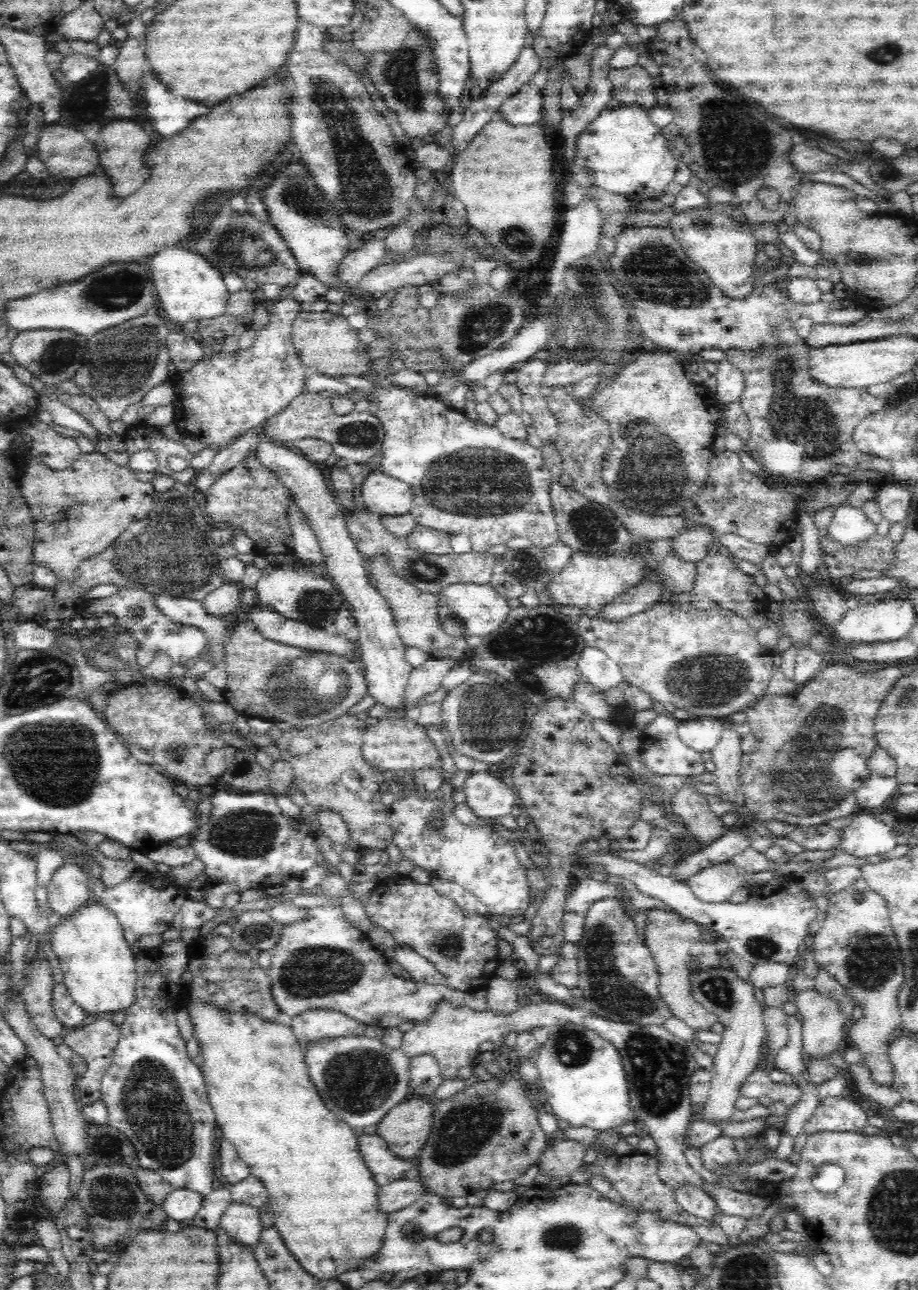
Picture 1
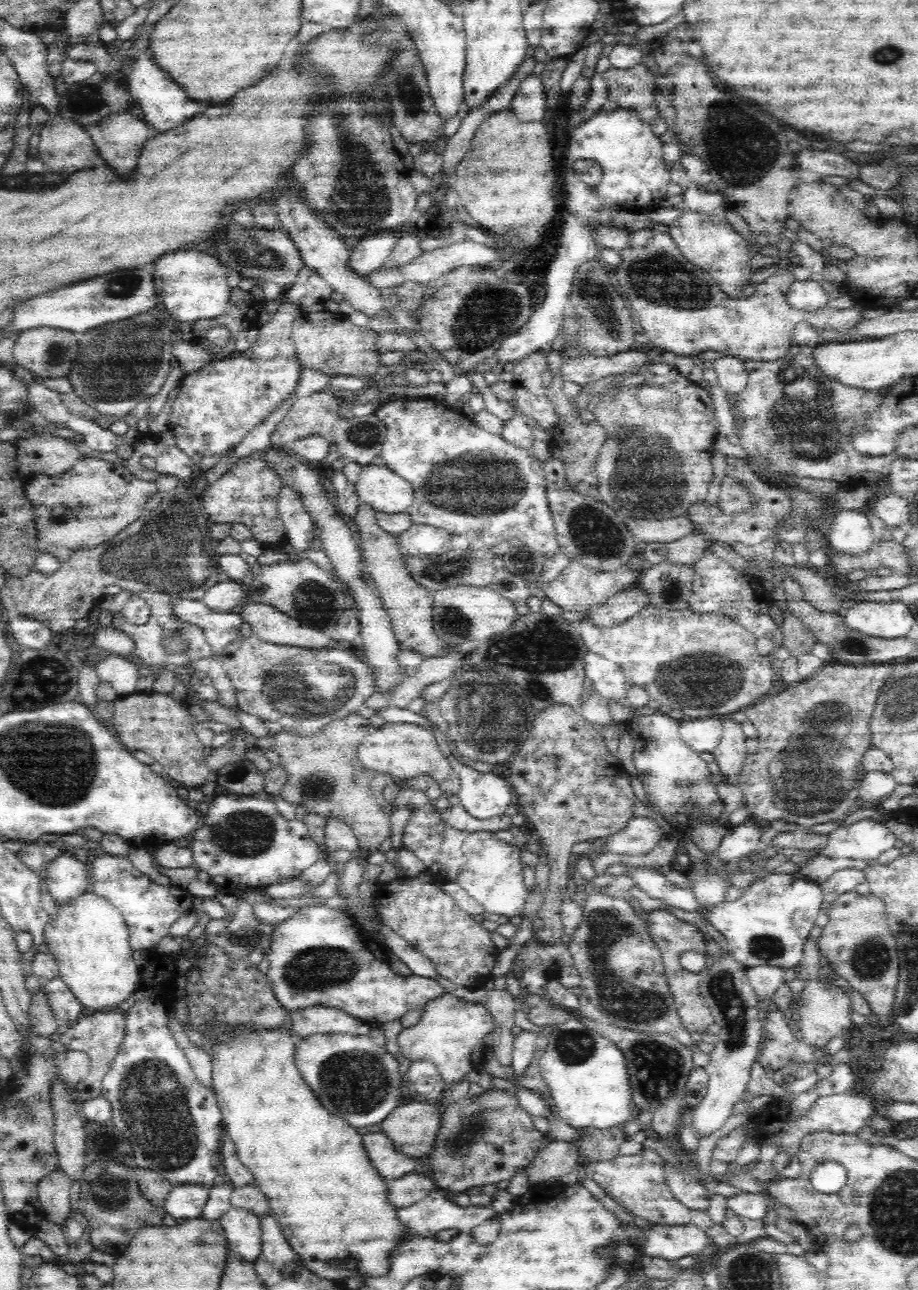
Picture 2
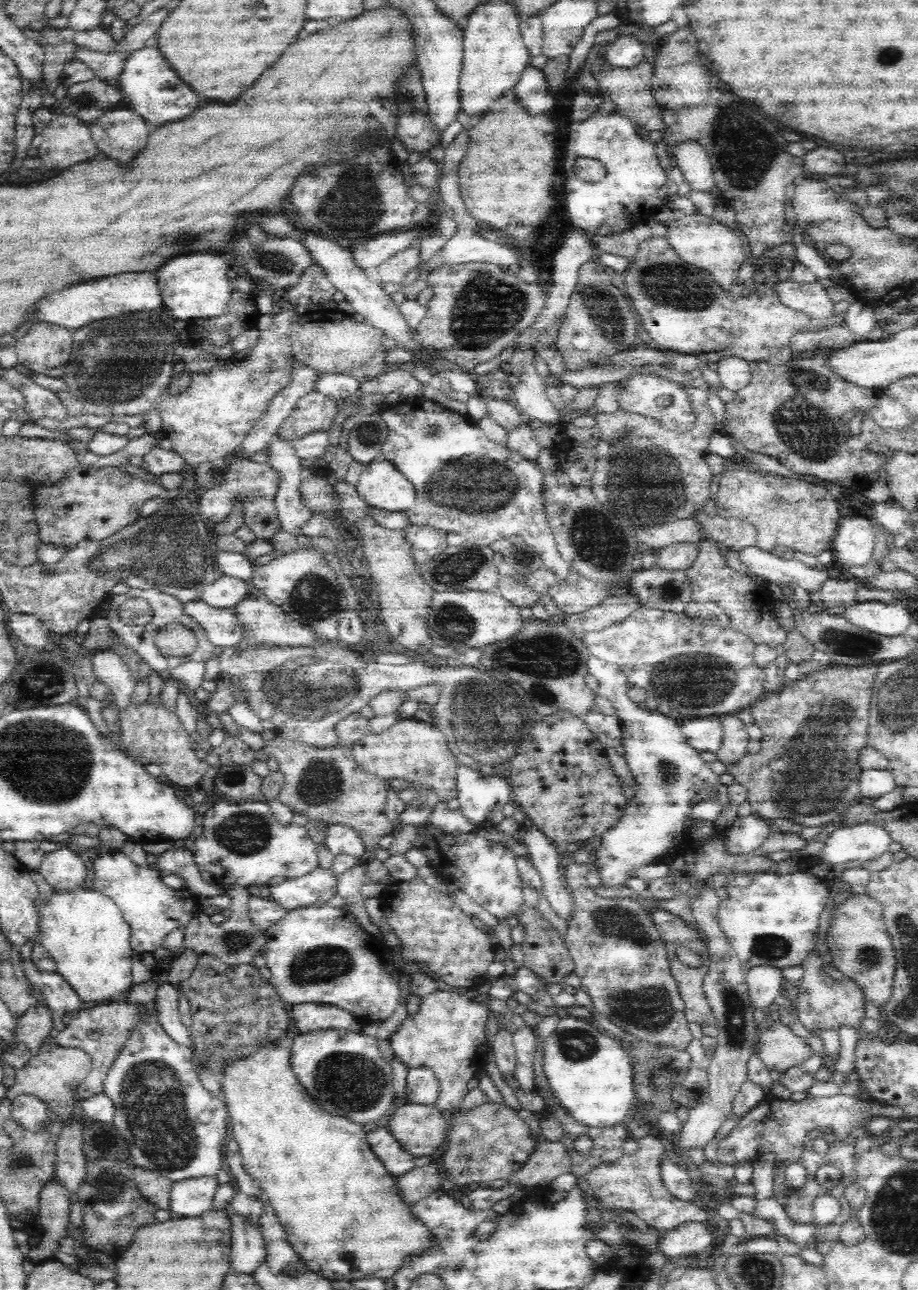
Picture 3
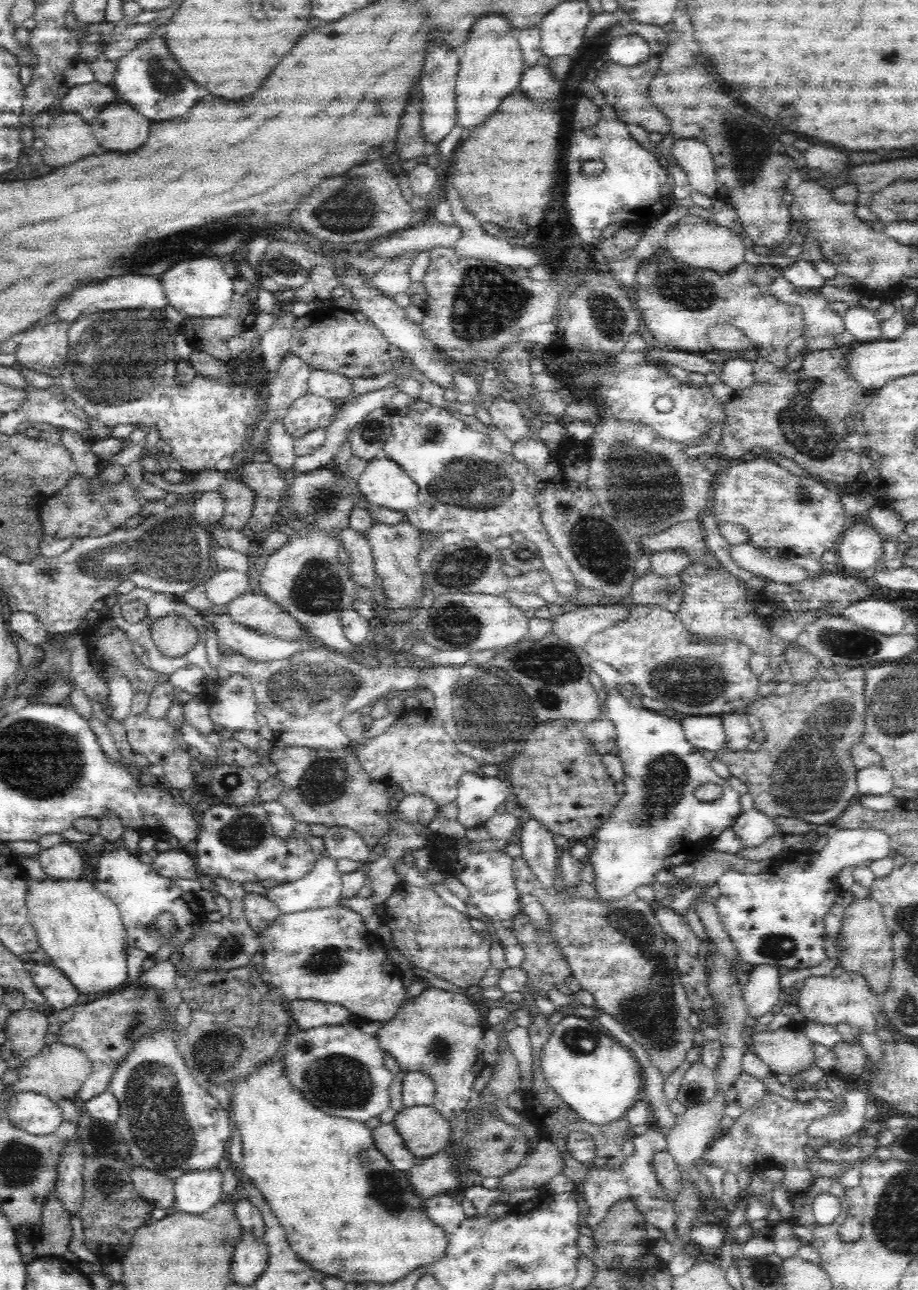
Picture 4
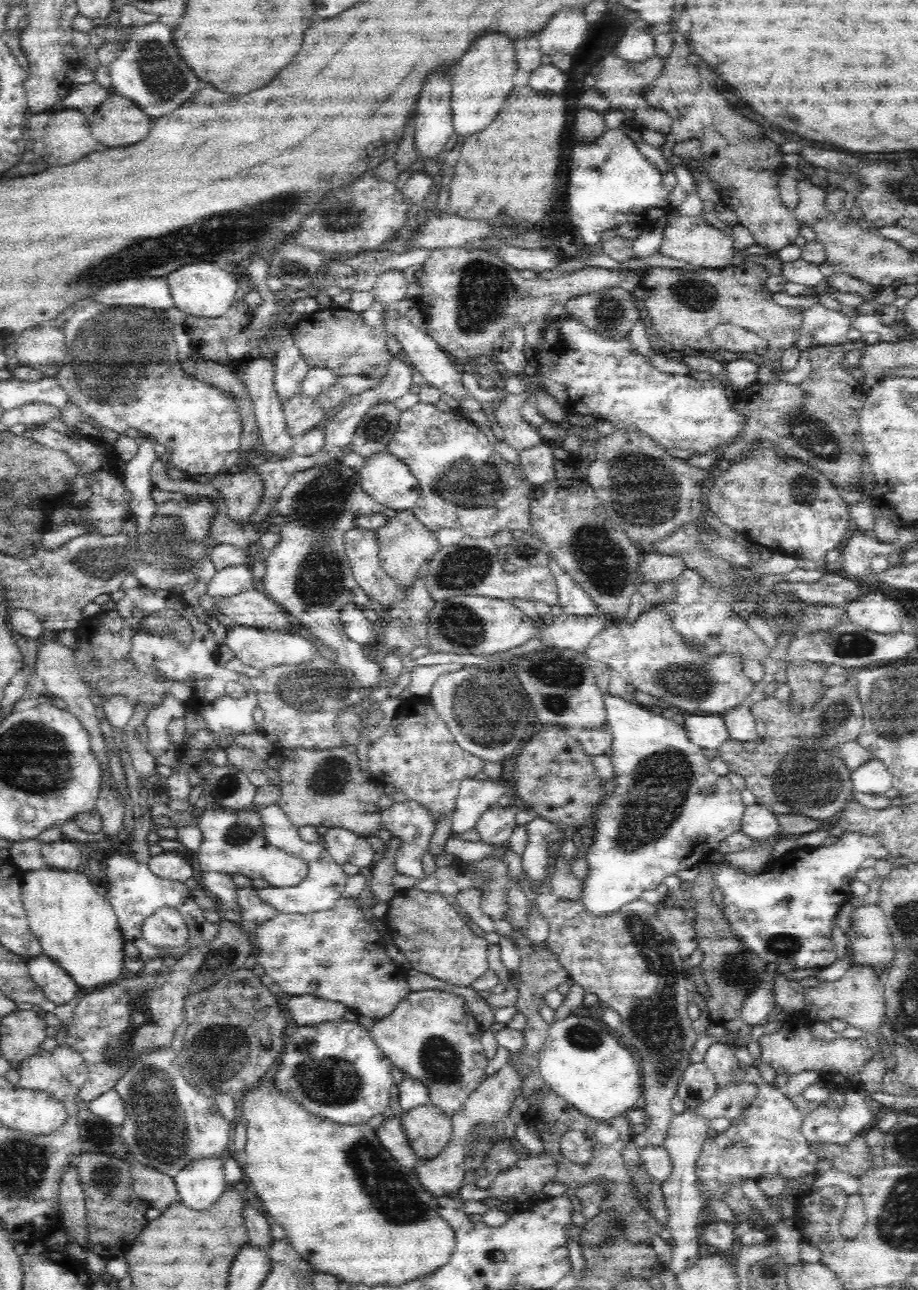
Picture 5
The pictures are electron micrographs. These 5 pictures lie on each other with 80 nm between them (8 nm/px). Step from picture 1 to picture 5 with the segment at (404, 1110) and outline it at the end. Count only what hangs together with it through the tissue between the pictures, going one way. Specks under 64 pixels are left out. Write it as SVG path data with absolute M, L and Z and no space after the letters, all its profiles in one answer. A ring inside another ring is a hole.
M431 1104L405 1112L401 1121L419 1162L438 1156L453 1133L451 1117Z

